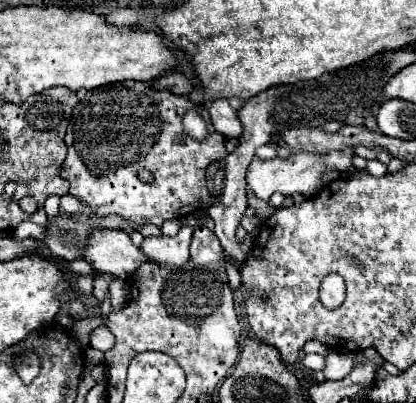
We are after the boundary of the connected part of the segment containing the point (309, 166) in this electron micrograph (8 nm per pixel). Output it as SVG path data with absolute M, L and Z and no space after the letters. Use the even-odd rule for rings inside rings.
M346 147L342 151L330 151L330 153L306 153L306 151L296 151L292 153L288 159L270 159L270 161L262 161L256 159L250 163L248 167L248 189L252 189L256 193L256 197L260 199L270 199L270 195L274 191L280 191L282 195L292 195L292 193L302 193L306 199L314 197L320 191L320 179L324 173L328 171L348 171L352 167L352 159L354 159L354 149Z

